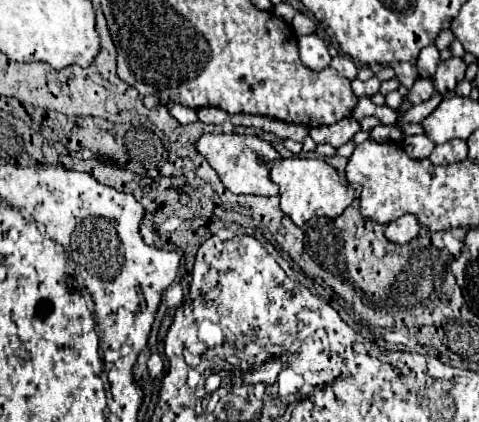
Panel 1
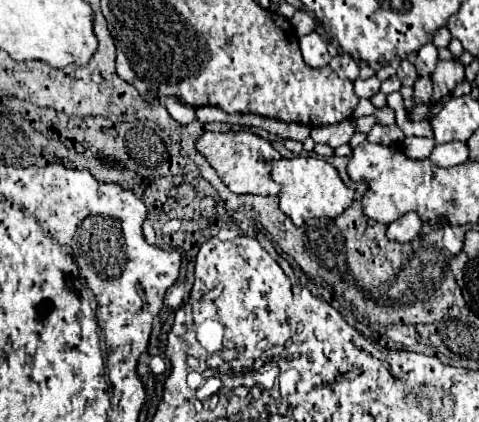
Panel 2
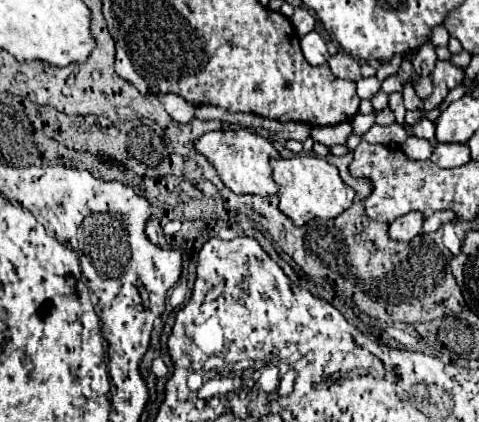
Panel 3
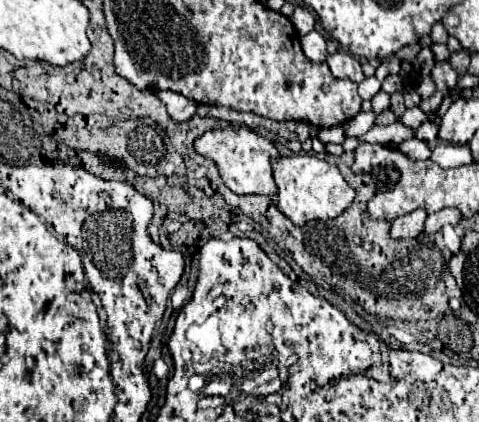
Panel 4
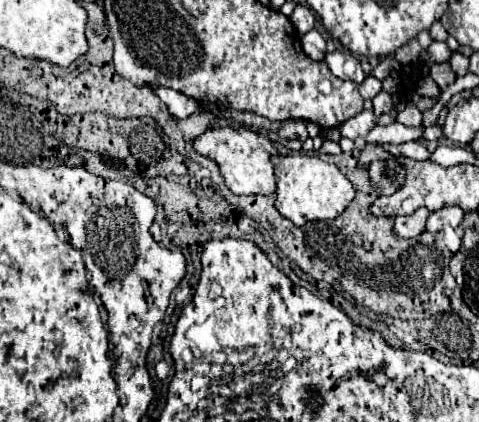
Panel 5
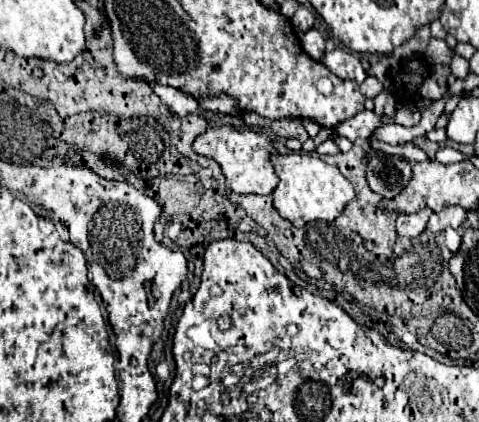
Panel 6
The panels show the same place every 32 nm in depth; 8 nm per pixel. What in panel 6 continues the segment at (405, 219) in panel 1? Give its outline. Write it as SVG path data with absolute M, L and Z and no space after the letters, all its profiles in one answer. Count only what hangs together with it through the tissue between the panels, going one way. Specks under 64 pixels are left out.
M424 208L424 210L414 212L414 214L400 214L396 220L396 230L400 236L408 236L408 238L420 236L426 230L430 216L432 216L430 208Z

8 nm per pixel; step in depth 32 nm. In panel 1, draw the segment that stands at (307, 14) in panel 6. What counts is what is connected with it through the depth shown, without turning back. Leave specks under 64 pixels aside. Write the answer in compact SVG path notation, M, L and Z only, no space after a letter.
M296 12L294 20L292 20L292 28L298 36L304 36L304 34L312 34L316 30L316 24L304 12Z

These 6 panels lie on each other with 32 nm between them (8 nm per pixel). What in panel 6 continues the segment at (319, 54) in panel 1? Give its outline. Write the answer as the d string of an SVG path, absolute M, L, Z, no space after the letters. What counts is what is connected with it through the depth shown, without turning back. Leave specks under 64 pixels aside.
M314 28L308 30L304 34L304 38L302 38L302 48L310 58L320 60L320 56L324 54L324 38L322 38L322 34L318 30L314 30Z

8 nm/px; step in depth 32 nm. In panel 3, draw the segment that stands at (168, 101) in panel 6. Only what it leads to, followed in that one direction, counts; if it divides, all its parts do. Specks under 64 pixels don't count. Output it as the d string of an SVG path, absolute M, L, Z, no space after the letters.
M160 94L160 102L164 104L166 112L176 120L176 122L188 122L194 118L194 110L196 106L186 102L182 96L178 94Z

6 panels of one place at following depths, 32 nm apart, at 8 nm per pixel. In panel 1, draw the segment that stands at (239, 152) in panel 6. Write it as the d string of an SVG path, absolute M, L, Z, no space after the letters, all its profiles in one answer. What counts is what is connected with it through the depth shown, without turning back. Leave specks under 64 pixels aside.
M204 134L196 142L196 150L208 160L208 164L218 172L222 184L234 194L260 194L278 196L278 188L270 178L270 168L280 154L270 142L252 134Z

